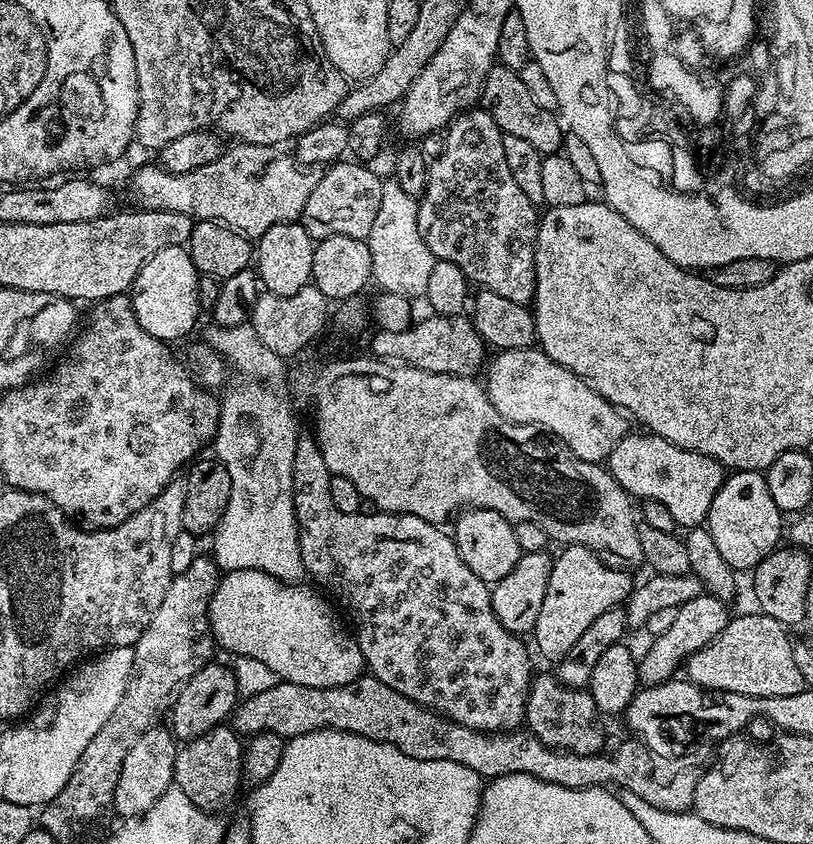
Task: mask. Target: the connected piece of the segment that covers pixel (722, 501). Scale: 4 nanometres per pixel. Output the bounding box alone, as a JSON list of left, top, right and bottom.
[706,471,786,574]

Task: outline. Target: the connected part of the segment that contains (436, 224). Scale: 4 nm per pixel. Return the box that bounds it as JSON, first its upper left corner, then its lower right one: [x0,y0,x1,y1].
[418,106,538,306]

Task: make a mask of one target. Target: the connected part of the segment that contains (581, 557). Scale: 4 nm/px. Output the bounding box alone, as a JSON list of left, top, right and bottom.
[534,544,634,662]

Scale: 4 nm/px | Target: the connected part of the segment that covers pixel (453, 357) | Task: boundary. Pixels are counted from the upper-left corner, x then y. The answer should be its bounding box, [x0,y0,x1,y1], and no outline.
[372,315,486,377]

